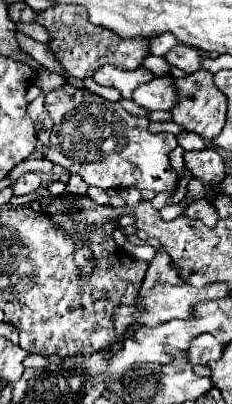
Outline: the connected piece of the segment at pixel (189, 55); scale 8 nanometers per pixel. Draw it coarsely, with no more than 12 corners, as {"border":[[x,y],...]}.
{"border":[[186,45],[166,53],[170,67],[194,73],[202,67],[200,53]]}

